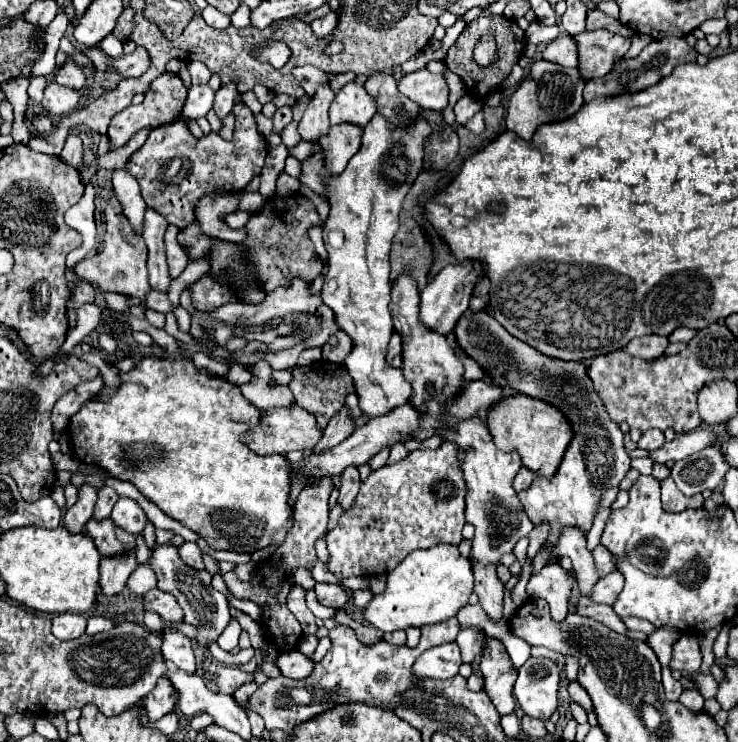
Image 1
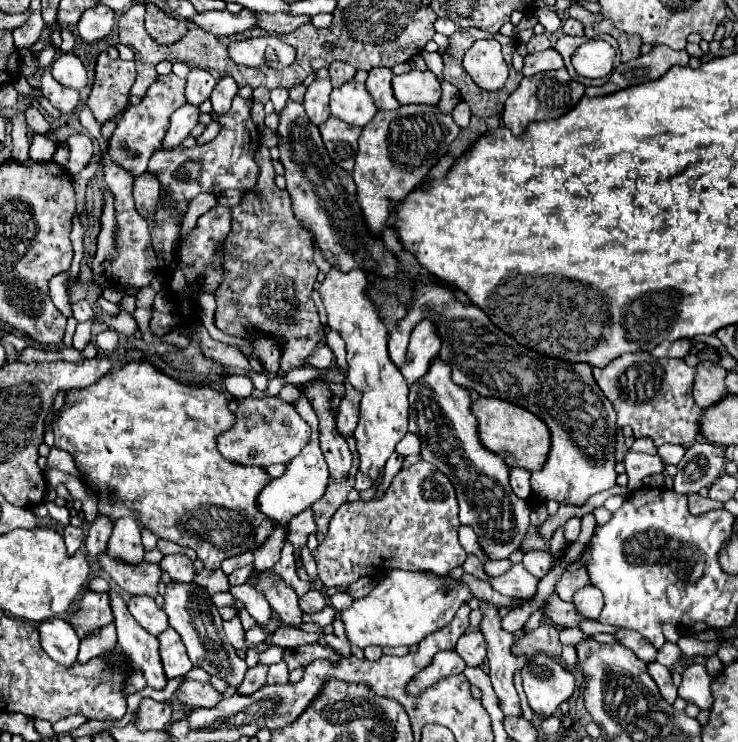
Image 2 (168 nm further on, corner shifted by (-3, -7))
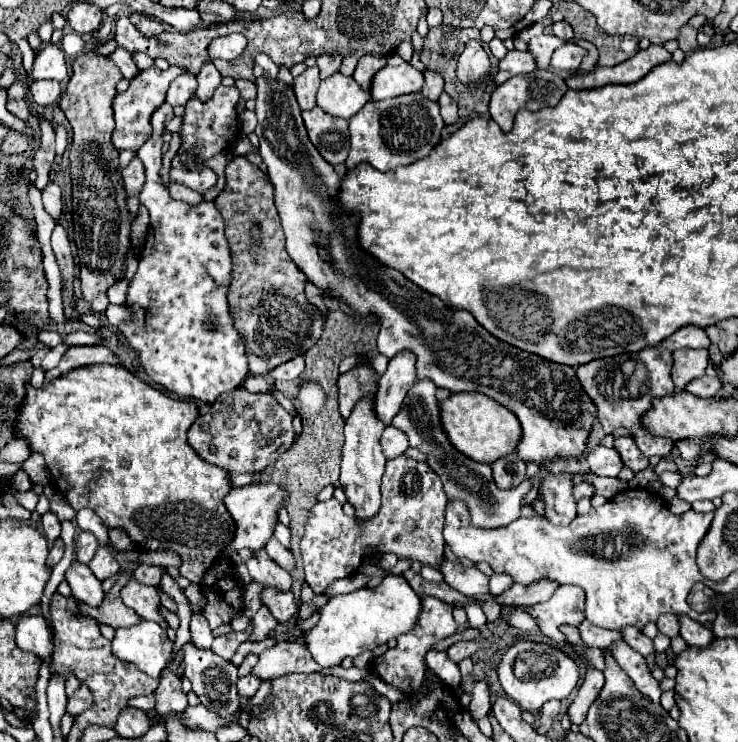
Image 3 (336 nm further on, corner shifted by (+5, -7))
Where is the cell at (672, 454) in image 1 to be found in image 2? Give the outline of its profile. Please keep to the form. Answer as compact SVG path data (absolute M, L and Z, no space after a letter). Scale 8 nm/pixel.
M628 450L628 454L624 456L624 466L626 466L626 474L628 474L628 492L636 492L642 486L642 480L646 476L652 474L660 474L664 470L664 460L656 454L636 454L632 450Z

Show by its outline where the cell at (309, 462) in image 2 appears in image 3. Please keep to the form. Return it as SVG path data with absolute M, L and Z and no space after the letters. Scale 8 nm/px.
M250 484L242 488L232 488L224 498L224 506L230 512L236 524L236 530L234 530L234 540L226 544L226 548L222 548L222 554L232 556L243 548L254 551L264 549L268 538L274 534L274 524L278 520L276 510L282 508L284 498L286 498L286 492L276 484Z

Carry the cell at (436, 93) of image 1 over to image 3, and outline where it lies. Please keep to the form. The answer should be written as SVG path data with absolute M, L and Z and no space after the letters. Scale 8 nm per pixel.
M400 64L400 66L384 66L380 72L376 72L370 88L370 96L374 100L384 100L384 98L394 98L410 92L422 90L424 76L420 70L416 70L410 64Z

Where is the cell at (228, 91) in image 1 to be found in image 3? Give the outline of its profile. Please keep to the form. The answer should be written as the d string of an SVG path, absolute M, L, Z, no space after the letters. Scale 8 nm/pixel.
M206 62L202 66L202 70L196 74L196 80L198 80L198 88L196 88L196 96L206 102L212 98L212 92L220 86L220 80L222 76L216 72L216 66L212 62Z

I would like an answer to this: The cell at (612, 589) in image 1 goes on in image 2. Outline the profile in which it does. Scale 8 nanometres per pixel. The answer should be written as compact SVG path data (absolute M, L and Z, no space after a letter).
M586 586L574 594L574 604L586 619L597 620L604 606L604 596L598 588Z

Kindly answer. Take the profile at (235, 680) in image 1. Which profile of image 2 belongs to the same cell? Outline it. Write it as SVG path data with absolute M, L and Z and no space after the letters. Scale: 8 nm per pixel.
M186 680L178 688L178 700L184 706L204 706L204 708L214 708L222 700L222 692L218 692L212 684L200 684L194 680Z

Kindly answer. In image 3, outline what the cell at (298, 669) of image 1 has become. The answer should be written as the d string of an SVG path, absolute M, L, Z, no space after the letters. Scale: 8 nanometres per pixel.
M248 674L248 676L244 676L244 678L238 678L238 684L236 684L238 694L240 694L242 698L252 698L252 696L256 694L260 682L262 682L262 680L256 678L256 676L252 676L252 674Z

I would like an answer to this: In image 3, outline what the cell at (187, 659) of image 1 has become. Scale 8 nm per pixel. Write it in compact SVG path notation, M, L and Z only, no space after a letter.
M140 620L130 628L118 628L112 640L112 652L122 662L136 664L144 674L158 678L168 664L172 642L166 630L156 622Z

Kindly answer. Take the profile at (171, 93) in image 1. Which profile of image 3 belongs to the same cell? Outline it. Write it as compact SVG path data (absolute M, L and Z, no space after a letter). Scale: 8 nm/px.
M156 66L148 68L148 70L142 70L138 72L132 80L130 80L130 86L128 90L124 92L118 92L114 96L114 102L112 102L112 108L114 108L114 118L116 118L116 128L114 128L114 134L112 134L112 142L118 150L124 150L124 148L130 148L130 150L138 150L148 138L150 138L150 116L154 112L154 108L158 108L164 98L166 98L166 88L170 86L170 82L184 74L186 70L178 68L178 66L170 66L168 70L158 70Z

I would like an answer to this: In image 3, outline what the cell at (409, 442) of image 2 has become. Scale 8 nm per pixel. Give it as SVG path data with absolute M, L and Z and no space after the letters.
M386 426L386 430L382 432L382 450L384 450L384 456L390 460L390 458L396 458L396 456L402 456L406 450L408 450L408 438L402 430L394 428L394 426Z

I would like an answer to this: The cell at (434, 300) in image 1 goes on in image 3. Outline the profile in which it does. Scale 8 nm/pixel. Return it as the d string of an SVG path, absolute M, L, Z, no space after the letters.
M400 352L388 362L386 372L378 380L378 392L374 396L374 412L384 424L392 424L392 418L400 410L406 392L416 384L416 358L412 352Z

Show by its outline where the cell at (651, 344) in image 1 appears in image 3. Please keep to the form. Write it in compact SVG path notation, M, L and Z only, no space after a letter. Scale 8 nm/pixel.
M680 328L674 332L674 336L668 336L666 340L660 342L662 348L668 350L678 350L678 348L708 348L710 338L702 328Z

